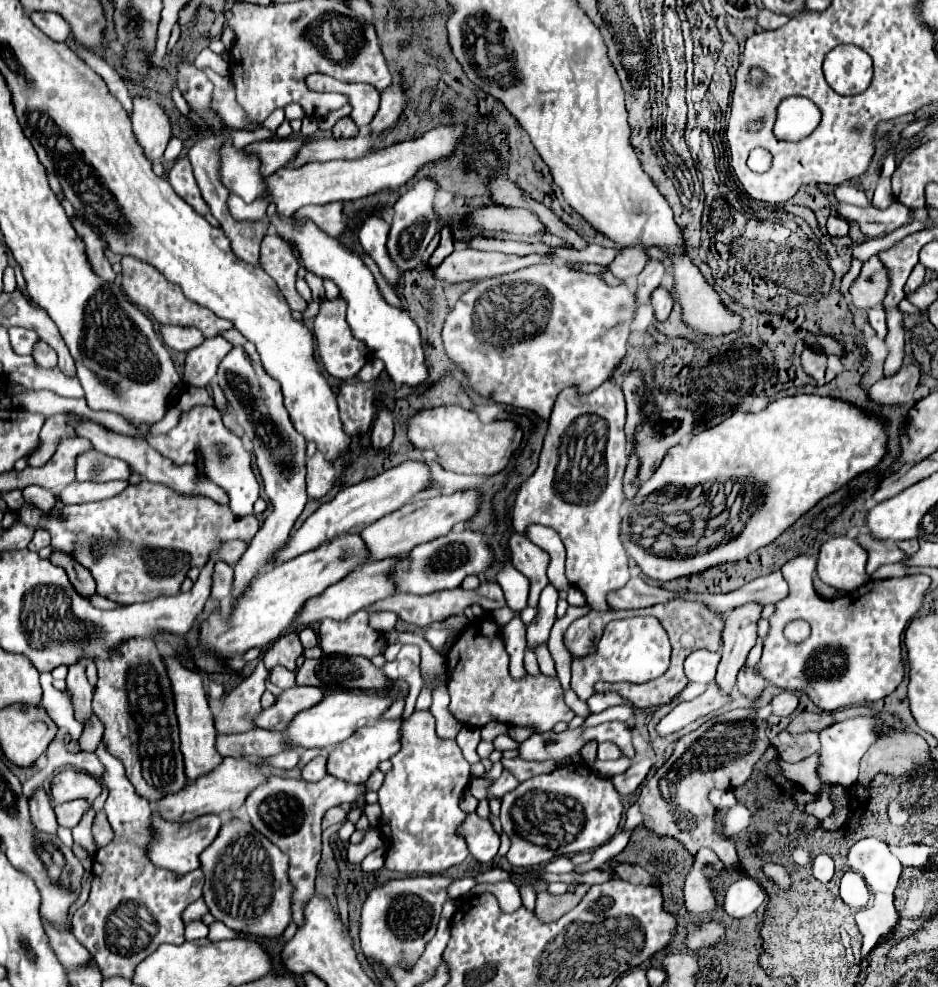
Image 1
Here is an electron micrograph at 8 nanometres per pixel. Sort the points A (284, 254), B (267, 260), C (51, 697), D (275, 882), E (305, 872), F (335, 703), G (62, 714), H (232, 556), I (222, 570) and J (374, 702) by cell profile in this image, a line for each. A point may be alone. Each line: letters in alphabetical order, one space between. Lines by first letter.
A B
C G
D
E
F J
H
I

